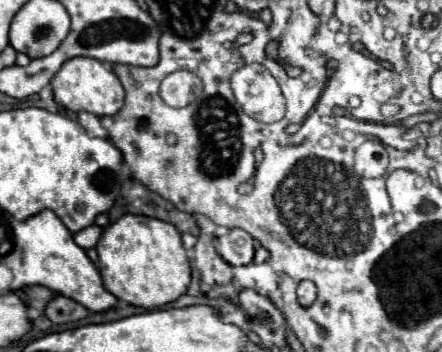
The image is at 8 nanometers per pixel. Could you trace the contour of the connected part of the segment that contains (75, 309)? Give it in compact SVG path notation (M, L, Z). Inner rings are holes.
M54 295L44 309L44 315L52 323L70 323L70 321L84 319L88 315L88 309L76 303L74 299L68 299L64 295Z

